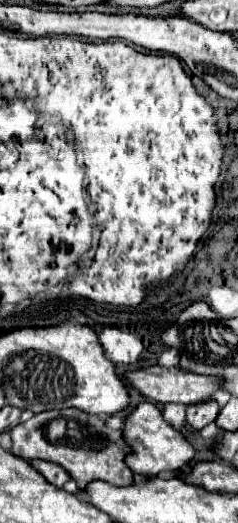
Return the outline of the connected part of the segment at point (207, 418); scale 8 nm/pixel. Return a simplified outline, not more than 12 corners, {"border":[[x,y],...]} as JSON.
{"border":[[215,399],[187,407],[187,423],[203,429],[219,415]]}

